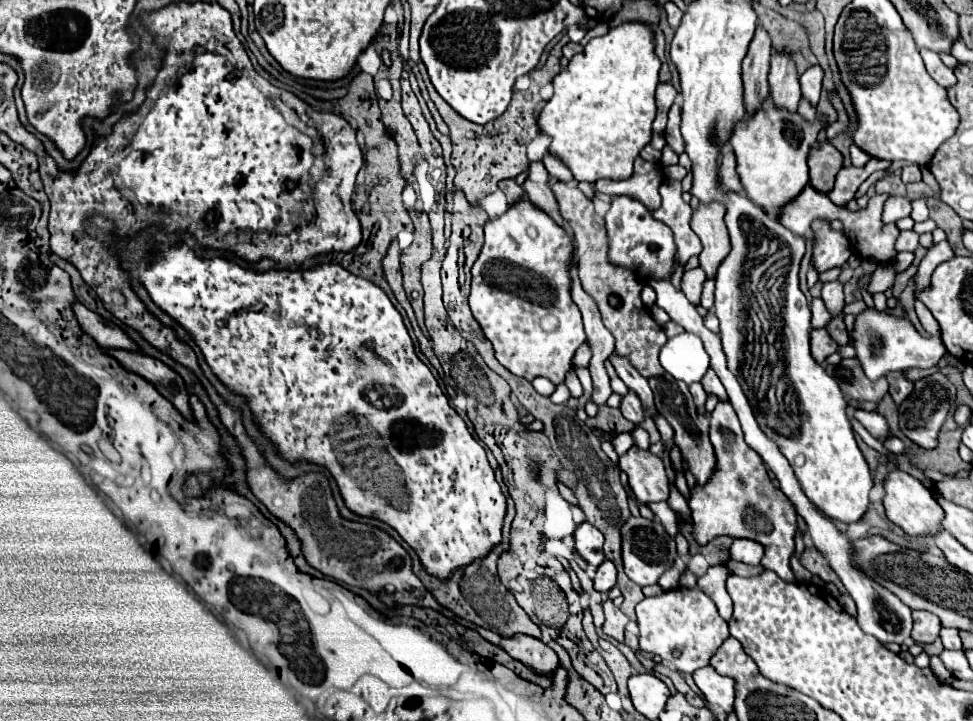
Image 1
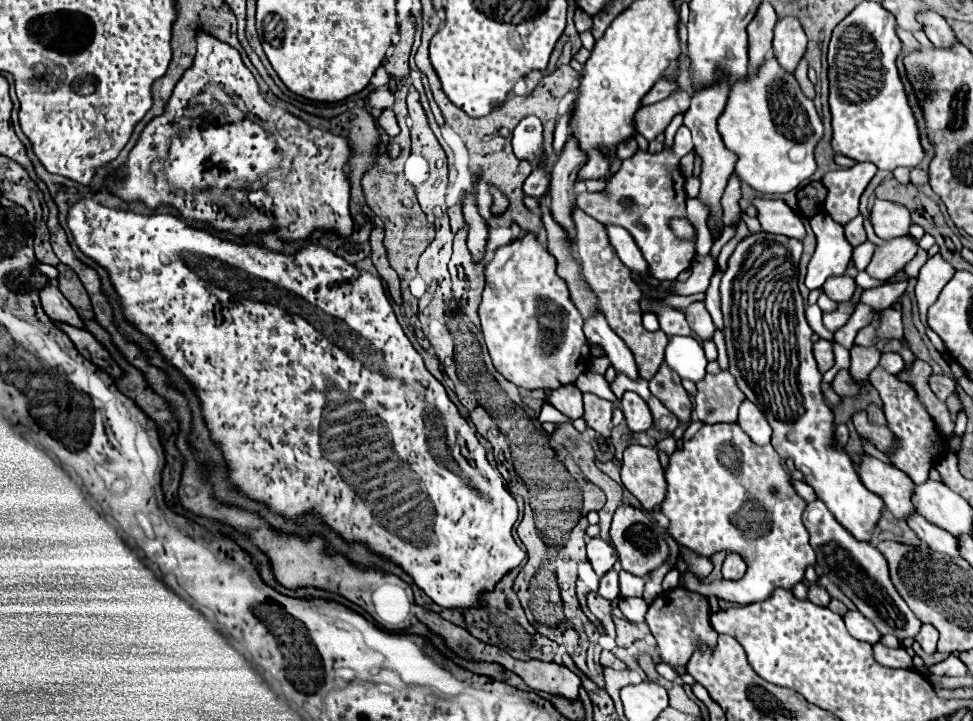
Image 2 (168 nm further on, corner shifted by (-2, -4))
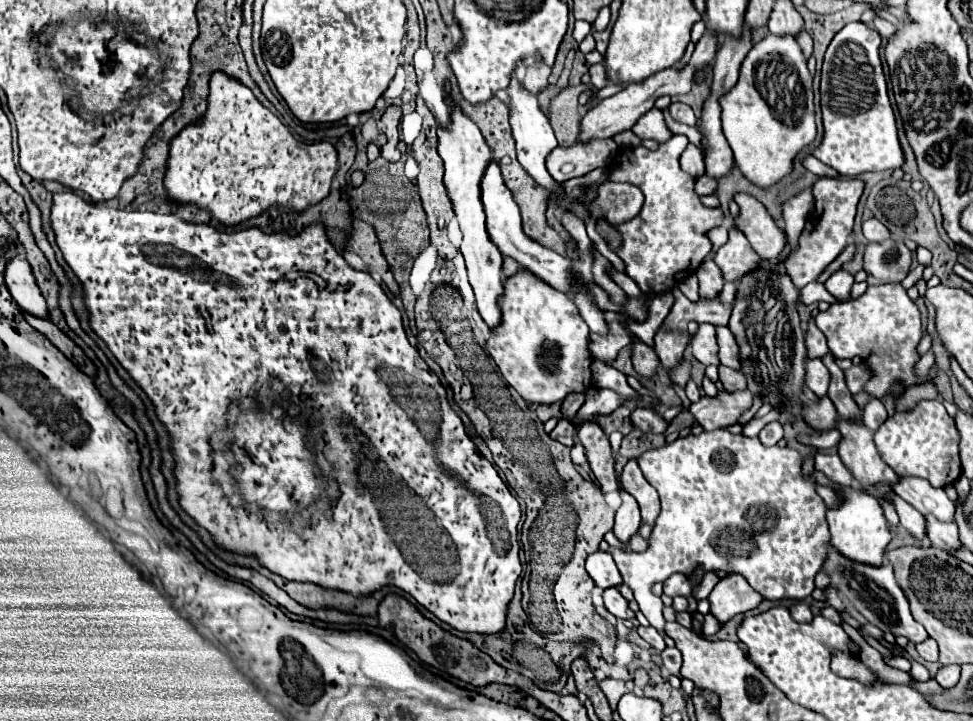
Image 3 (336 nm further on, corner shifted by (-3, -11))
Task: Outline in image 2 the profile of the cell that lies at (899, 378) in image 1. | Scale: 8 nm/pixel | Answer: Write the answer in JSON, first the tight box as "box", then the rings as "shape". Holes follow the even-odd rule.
{"box":[870,366,946,484],"shape":[[[876,366],[870,372],[870,384],[880,392],[888,428],[898,442],[892,452],[886,452],[890,464],[902,470],[904,474],[908,474],[914,480],[914,484],[926,482],[930,468],[938,464],[938,460],[942,460],[946,454],[946,442],[944,442],[944,436],[938,432],[934,418],[928,414],[926,406],[918,400],[910,384],[898,380],[894,374],[886,372],[882,366]]]}

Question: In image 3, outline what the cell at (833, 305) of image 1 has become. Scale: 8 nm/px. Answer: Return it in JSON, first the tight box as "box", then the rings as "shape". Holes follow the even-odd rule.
{"box":[825,269,853,301],"shape":[[[839,269],[835,271],[827,281],[825,281],[825,287],[827,291],[837,299],[837,301],[847,301],[851,299],[851,287],[853,287],[853,275],[849,275],[847,271]]]}

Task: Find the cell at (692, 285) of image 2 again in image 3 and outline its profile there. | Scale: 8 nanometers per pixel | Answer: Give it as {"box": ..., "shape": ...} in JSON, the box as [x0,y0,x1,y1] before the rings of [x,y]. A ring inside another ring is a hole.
{"box":[713,225,759,281],"shape":[[[733,225],[729,227],[729,241],[715,251],[713,261],[721,267],[725,281],[735,281],[739,279],[739,275],[755,267],[759,255],[753,251],[747,237]]]}

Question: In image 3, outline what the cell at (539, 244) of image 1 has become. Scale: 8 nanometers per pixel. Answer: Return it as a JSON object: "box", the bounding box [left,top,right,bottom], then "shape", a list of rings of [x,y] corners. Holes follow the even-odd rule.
{"box":[489,267,593,403],"shape":[[[519,267],[515,275],[507,277],[503,283],[503,295],[499,297],[501,323],[489,329],[489,355],[495,359],[503,379],[531,403],[555,403],[563,401],[569,393],[583,393],[591,387],[591,363],[593,357],[587,349],[589,329],[581,319],[573,299],[567,293],[561,293],[549,287],[543,279],[537,279],[529,269]]]}

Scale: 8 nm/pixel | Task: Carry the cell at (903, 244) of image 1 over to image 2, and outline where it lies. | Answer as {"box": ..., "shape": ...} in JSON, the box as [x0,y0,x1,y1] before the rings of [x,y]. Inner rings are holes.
{"box":[864,217,918,280],"shape":[[[870,217],[864,219],[864,229],[868,234],[868,242],[876,246],[874,256],[866,268],[866,272],[876,280],[888,280],[896,272],[900,272],[918,252],[918,244],[910,238],[898,238],[898,240],[878,240],[878,236],[872,230]]]}

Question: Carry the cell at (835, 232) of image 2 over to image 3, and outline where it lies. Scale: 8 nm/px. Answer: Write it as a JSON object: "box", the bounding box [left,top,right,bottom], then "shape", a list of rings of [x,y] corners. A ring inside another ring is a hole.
{"box":[801,281,835,303],"shape":[[[813,281],[813,283],[805,285],[805,287],[801,289],[801,299],[803,299],[805,303],[819,303],[819,301],[833,303],[833,301],[835,301],[835,297],[831,297],[831,295],[827,293],[825,285],[819,283],[819,281]]]}

